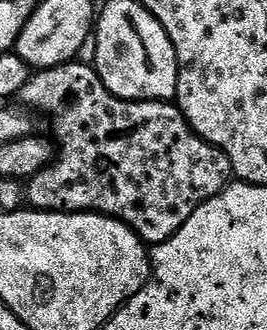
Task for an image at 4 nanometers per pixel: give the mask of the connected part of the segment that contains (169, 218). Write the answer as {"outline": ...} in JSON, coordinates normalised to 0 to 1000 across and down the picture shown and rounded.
{"outline":[[[273,185],[236,191],[213,203],[172,203],[139,212],[131,224],[109,236],[105,255],[75,276],[67,291],[71,309],[94,327],[116,330],[124,339],[154,336],[165,348],[195,358],[191,406],[217,424],[217,455],[206,461],[202,479],[176,506],[131,530],[97,555],[97,615],[109,630],[139,639],[247,639],[258,645],[371,645],[404,652],[419,664],[453,664],[476,688],[491,688],[543,739],[581,742],[618,736],[652,706],[667,706],[667,694],[682,694],[682,682],[727,645],[727,633],[742,633],[787,597],[801,597],[820,579],[839,576],[873,539],[869,494],[839,467],[801,439],[764,430],[764,418],[723,397],[715,379],[689,361],[689,345],[655,309],[581,312],[577,306],[487,306],[483,300],[446,300],[427,294],[397,270],[397,258],[378,245],[371,221],[356,200],[330,203],[303,185]]]}

